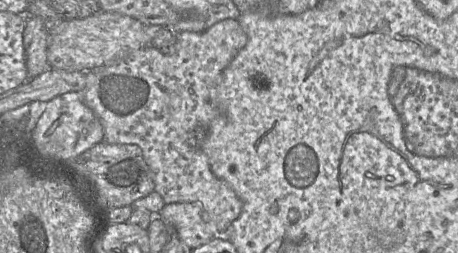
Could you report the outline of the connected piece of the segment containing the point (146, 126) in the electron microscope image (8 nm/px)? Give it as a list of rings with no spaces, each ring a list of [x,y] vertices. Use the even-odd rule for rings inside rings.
[[[231,18],[221,20],[202,32],[178,32],[173,54],[163,54],[151,45],[130,51],[114,62],[93,71],[85,71],[87,86],[81,92],[84,103],[94,112],[103,127],[103,141],[139,146],[153,175],[154,191],[160,194],[164,203],[201,203],[205,214],[210,215],[210,221],[216,224],[215,237],[238,218],[242,202],[229,185],[212,173],[202,142],[211,123],[220,114],[220,109],[214,102],[214,89],[222,72],[246,45],[247,39],[247,34],[237,19]]]

